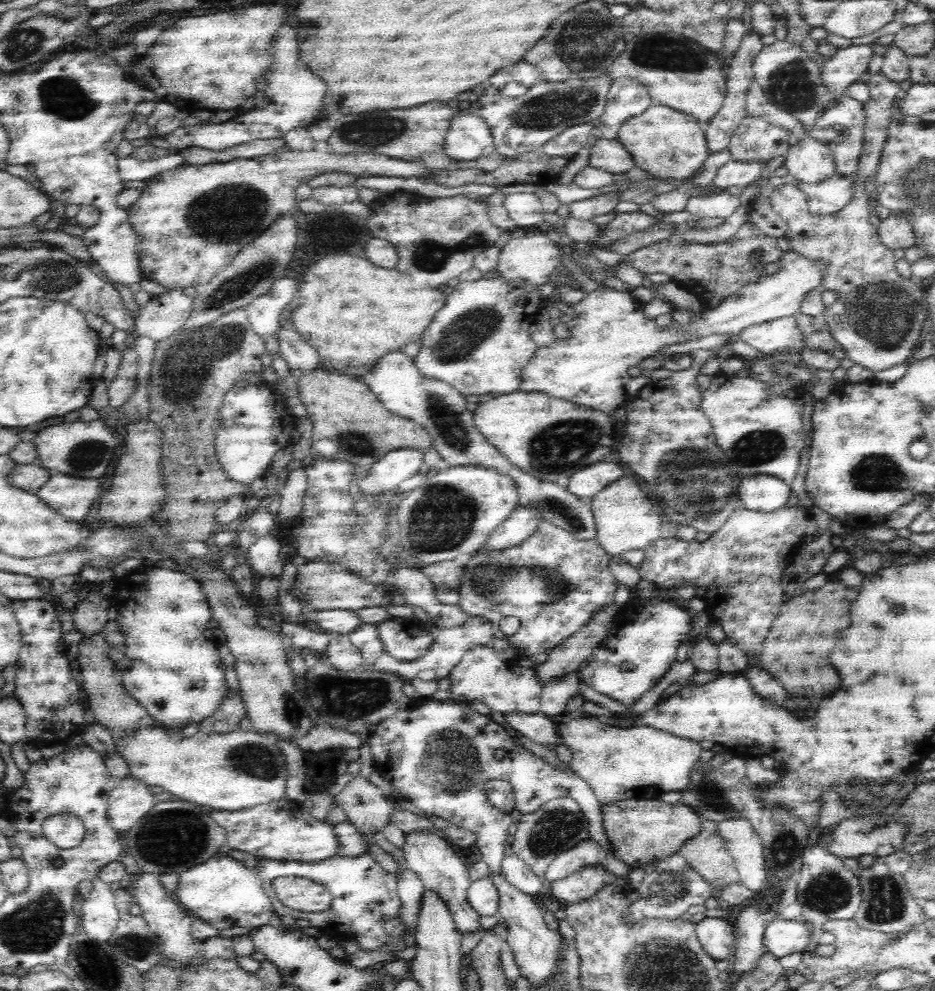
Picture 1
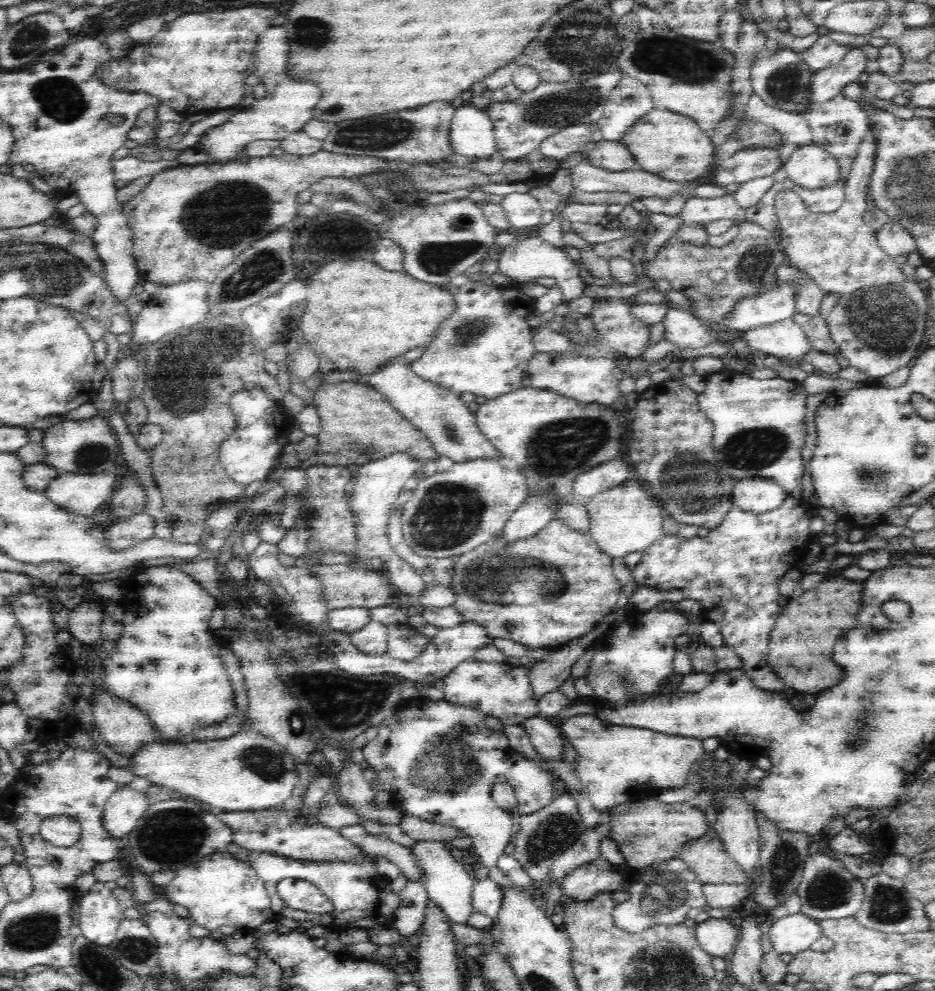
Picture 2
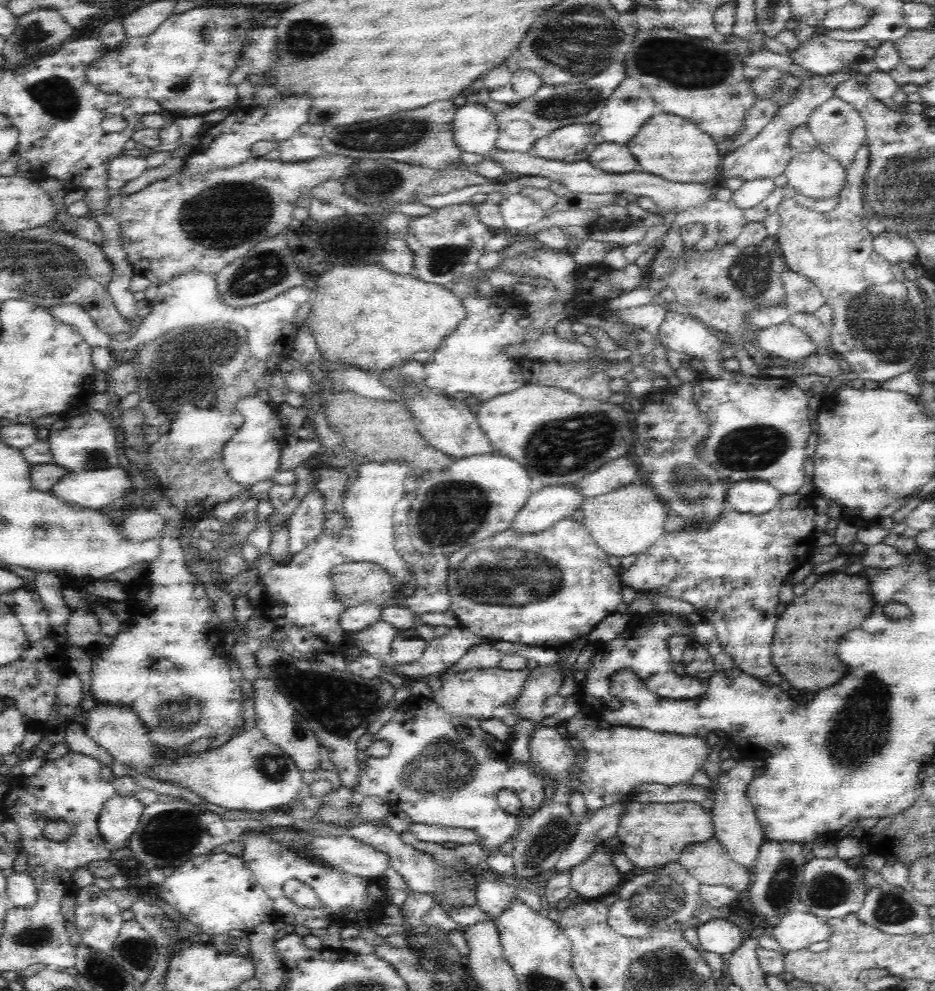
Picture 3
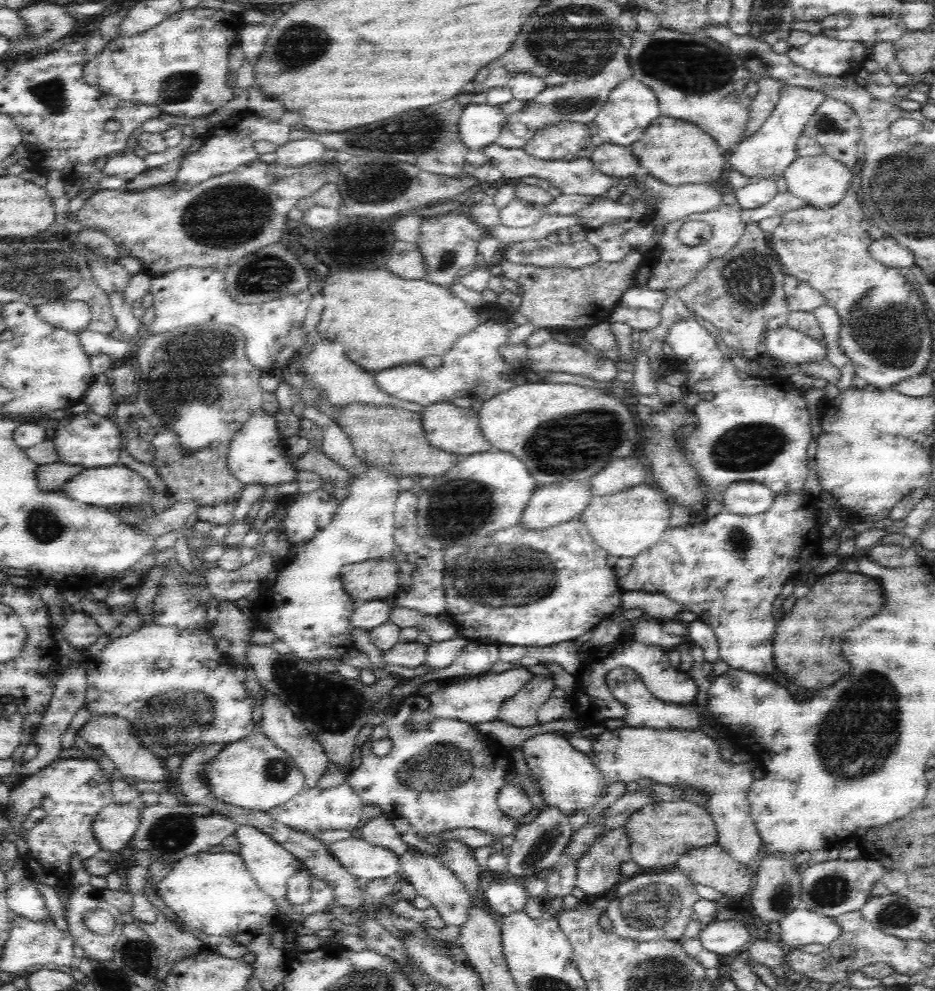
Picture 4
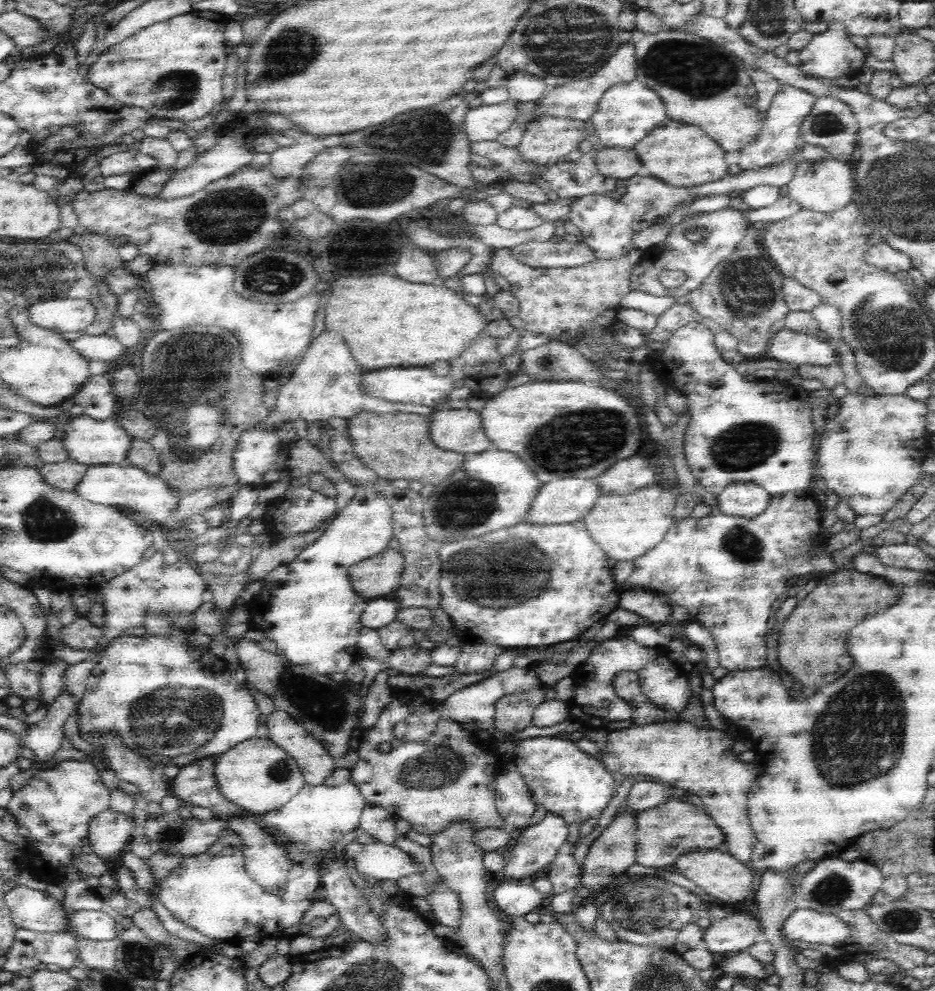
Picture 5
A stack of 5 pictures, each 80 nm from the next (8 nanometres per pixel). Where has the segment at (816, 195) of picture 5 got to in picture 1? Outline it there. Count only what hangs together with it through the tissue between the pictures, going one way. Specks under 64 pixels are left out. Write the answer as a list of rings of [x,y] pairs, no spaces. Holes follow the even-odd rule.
[[[806,137],[789,148],[784,166],[790,179],[808,186],[818,185],[834,178],[836,165],[827,145]]]

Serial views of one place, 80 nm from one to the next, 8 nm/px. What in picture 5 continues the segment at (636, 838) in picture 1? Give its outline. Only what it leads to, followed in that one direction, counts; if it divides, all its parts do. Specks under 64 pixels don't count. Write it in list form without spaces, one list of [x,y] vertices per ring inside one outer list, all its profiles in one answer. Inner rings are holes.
[[[676,799],[637,814],[637,864],[646,868],[670,867],[678,857],[694,851],[717,849],[725,844],[725,834],[706,814],[703,806]]]

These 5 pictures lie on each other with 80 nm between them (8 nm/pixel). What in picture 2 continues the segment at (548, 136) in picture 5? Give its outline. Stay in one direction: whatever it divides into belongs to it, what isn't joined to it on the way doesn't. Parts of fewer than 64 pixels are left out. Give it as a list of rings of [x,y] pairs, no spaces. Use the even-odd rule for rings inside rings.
[[[572,125],[542,140],[538,151],[546,158],[560,161],[574,152],[585,152],[586,144],[591,141],[591,134],[590,125]]]

